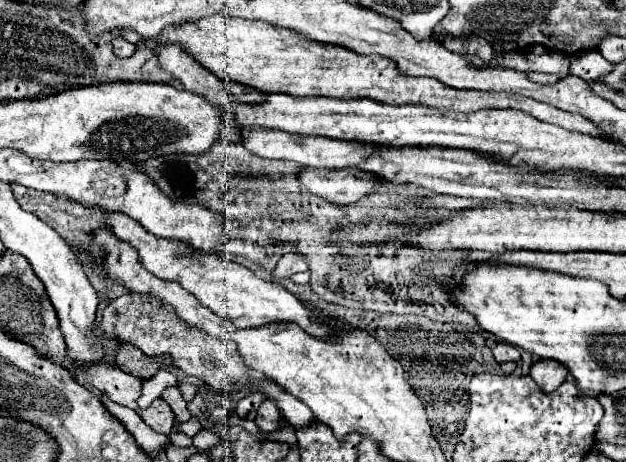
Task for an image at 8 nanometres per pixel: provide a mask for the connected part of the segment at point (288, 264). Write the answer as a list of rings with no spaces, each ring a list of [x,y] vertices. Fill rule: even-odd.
[[[291,251],[291,253],[281,255],[281,259],[277,261],[277,267],[273,269],[273,273],[277,277],[287,277],[287,275],[293,275],[297,271],[307,271],[307,269],[309,269],[307,255],[297,253],[297,251]]]

